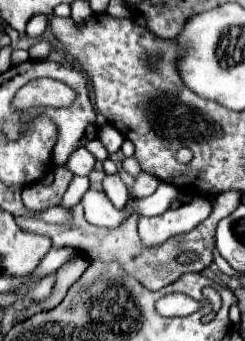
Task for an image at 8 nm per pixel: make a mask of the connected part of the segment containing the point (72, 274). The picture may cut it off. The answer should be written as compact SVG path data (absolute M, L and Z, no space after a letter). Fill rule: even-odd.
M78 256L74 262L58 268L58 272L56 272L56 286L54 286L52 296L50 296L48 300L37 302L26 309L21 316L22 321L26 320L28 316L32 316L34 312L42 312L42 310L48 310L48 308L56 308L56 306L62 302L62 298L64 298L64 294L68 292L68 288L70 288L70 286L80 278L80 274L88 268L88 264L90 264L90 262L88 262L86 256Z

